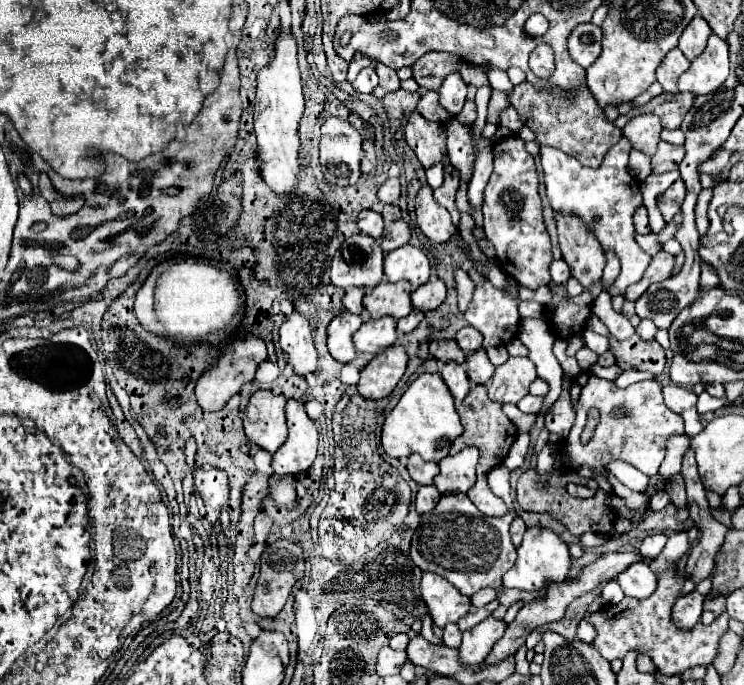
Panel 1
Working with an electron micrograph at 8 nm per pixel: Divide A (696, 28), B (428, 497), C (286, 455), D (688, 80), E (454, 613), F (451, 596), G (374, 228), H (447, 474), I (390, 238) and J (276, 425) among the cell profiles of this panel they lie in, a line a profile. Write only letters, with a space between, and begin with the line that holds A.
A
B
C
D
E F
G
H
I
J

